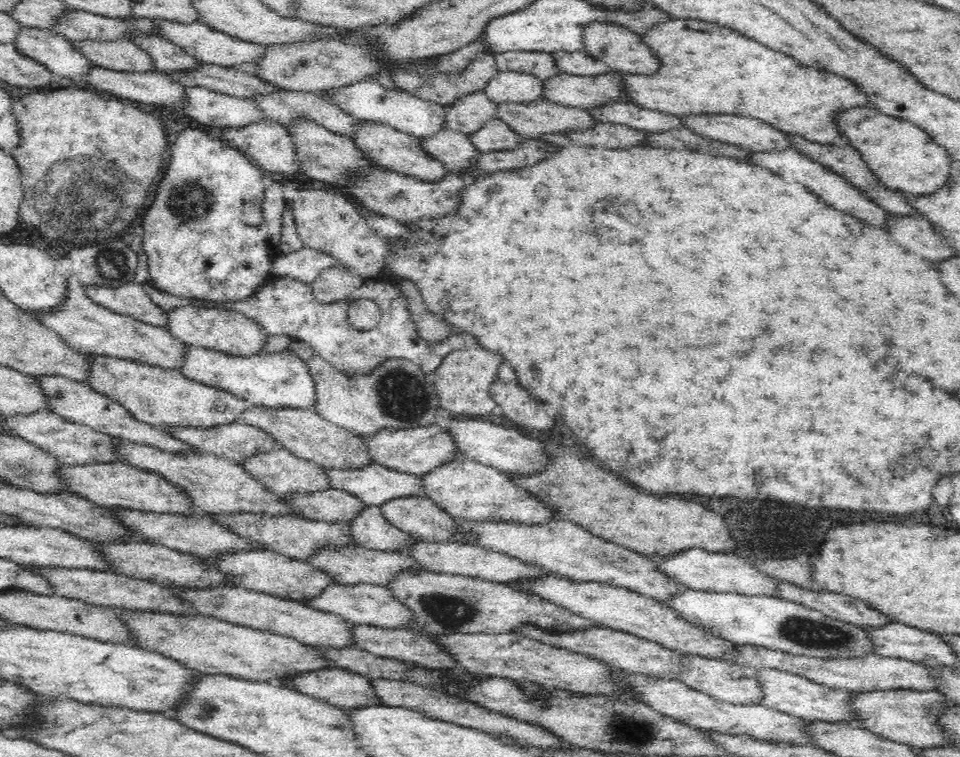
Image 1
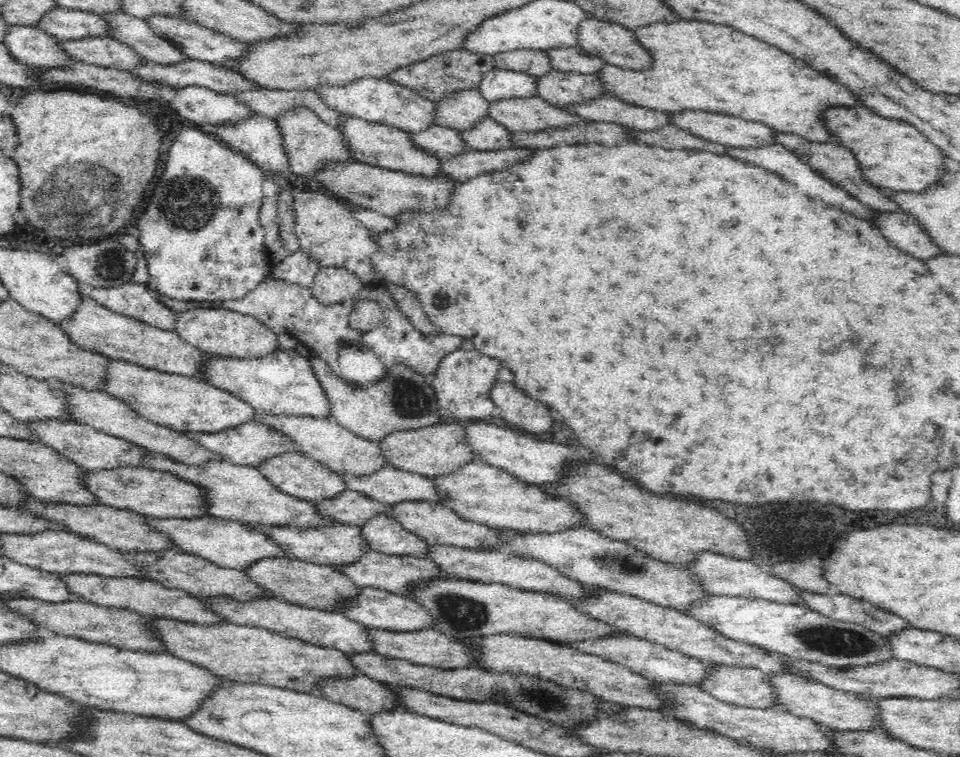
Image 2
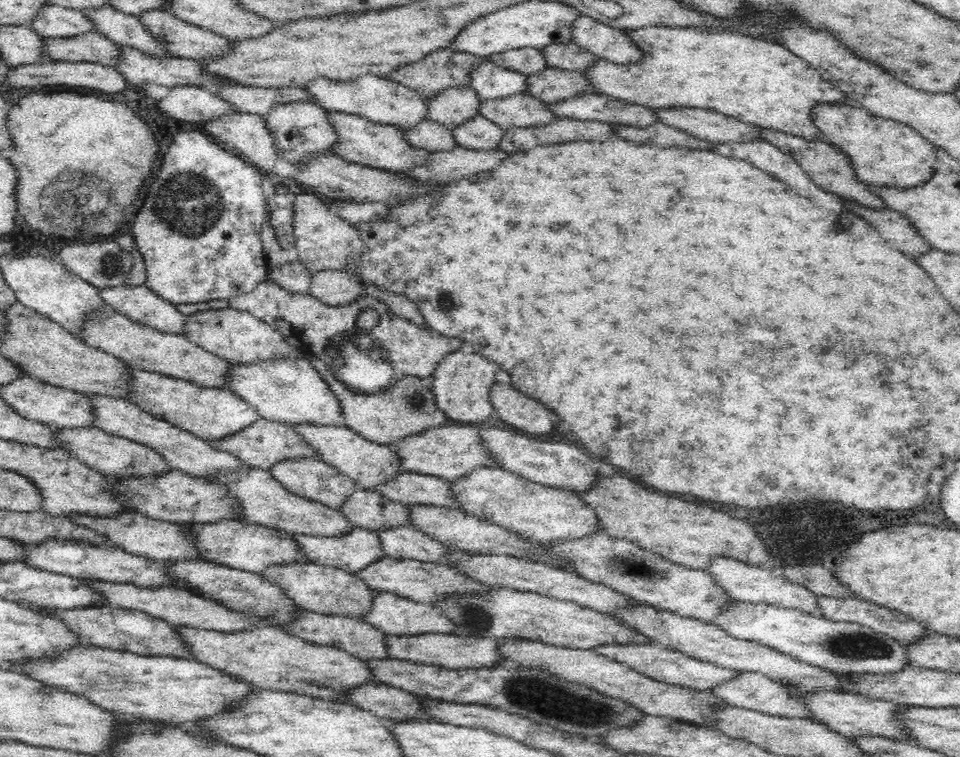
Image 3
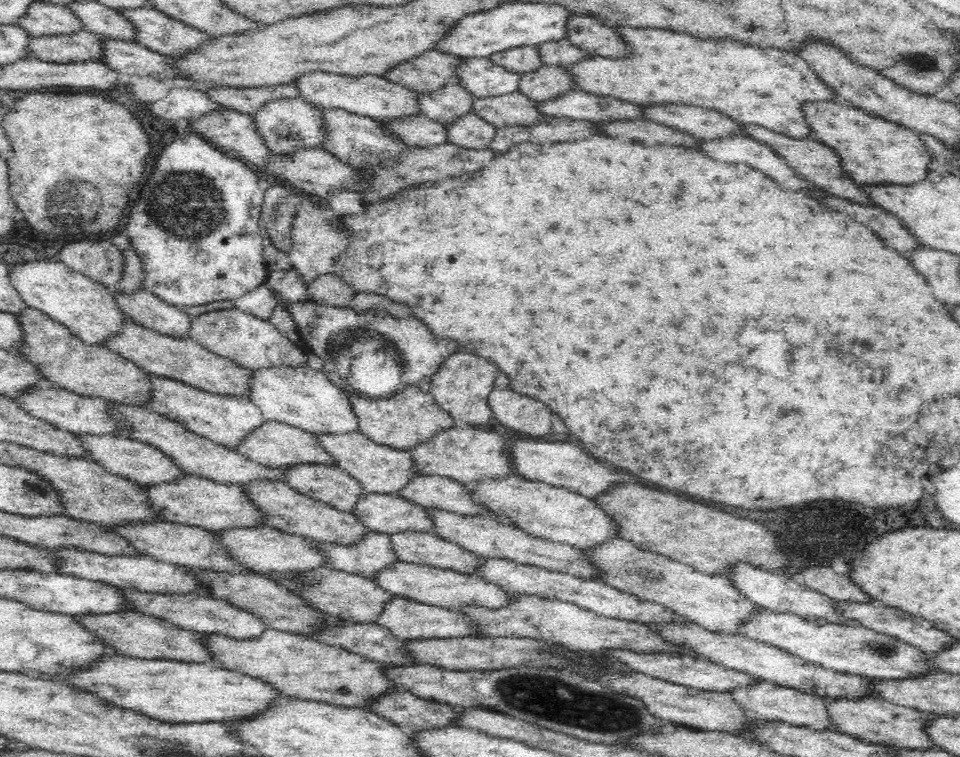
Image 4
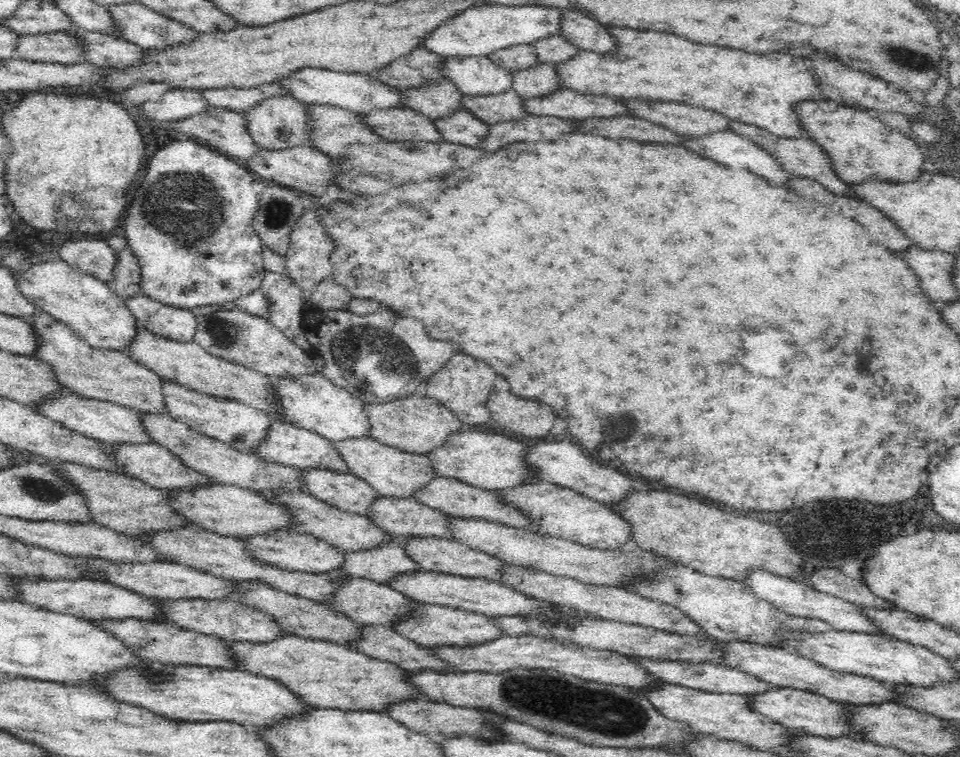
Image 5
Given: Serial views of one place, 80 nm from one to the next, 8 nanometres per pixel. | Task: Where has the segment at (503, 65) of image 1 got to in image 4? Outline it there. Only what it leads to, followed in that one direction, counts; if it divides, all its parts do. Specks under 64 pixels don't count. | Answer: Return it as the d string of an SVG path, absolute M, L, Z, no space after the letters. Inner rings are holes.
M532 45L506 49L490 55L489 58L502 68L520 75L533 71L543 64L539 58L538 47Z

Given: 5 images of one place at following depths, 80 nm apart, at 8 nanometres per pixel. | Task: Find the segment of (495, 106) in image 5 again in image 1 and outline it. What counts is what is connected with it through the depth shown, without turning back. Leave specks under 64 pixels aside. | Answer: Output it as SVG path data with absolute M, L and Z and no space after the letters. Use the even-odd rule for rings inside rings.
M544 96L527 103L505 102L497 104L496 118L506 123L516 134L523 139L540 138L544 133L570 132L573 130L584 130L595 125L589 111L580 108L560 106L549 101Z

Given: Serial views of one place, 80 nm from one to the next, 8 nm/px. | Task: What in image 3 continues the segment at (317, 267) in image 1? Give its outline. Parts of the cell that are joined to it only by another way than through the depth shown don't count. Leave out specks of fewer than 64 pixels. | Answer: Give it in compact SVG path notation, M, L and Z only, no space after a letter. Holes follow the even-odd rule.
M293 257L292 262L280 268L269 269L268 279L290 294L303 295L309 292L311 276L312 274L308 274L301 263Z

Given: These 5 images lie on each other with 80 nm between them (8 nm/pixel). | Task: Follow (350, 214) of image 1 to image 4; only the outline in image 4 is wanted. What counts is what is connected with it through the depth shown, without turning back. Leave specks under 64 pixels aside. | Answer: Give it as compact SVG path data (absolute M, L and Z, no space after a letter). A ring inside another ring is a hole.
M302 199L298 208L298 214L293 219L291 230L291 249L287 252L291 268L297 272L299 279L306 287L310 286L318 276L331 274L336 262L336 257L346 252L350 244L350 235L344 230L337 230L330 226L329 221L322 217L321 208L323 205L316 205L311 199Z

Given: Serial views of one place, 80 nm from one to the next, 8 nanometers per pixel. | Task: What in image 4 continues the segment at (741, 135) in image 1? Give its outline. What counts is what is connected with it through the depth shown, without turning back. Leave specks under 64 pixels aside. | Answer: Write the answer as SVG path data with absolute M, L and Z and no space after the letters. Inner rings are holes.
M661 104L656 106L642 106L646 120L672 126L680 132L690 134L692 138L710 140L718 136L738 135L741 132L740 123L730 120L728 116L708 110L708 108L694 108L694 106Z

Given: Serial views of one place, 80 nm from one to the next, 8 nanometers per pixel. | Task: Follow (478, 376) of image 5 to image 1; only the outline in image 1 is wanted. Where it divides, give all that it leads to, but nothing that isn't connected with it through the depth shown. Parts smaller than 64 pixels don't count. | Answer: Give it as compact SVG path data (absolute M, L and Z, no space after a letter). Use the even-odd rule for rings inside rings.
M478 346L468 348L468 350L458 349L458 351L450 352L435 371L435 380L432 382L440 406L458 416L466 416L467 419L470 416L489 415L497 404L491 397L490 388L492 382L496 380L500 364L502 364L502 358L494 356L492 352L484 352Z

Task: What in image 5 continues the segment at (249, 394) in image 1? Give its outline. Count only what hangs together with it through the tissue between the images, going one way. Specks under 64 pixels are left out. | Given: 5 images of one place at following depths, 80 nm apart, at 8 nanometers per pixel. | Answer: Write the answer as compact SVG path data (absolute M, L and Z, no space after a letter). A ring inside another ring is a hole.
M311 375L297 380L273 378L285 416L292 425L325 436L333 442L366 439L373 427L366 402L345 389L330 383L323 375Z

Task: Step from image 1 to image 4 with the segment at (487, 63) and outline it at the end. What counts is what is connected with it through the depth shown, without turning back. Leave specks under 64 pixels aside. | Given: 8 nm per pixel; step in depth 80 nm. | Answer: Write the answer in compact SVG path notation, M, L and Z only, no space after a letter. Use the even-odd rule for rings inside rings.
M430 48L418 56L395 64L382 77L402 85L406 90L425 93L458 83L455 68L461 60L458 56Z

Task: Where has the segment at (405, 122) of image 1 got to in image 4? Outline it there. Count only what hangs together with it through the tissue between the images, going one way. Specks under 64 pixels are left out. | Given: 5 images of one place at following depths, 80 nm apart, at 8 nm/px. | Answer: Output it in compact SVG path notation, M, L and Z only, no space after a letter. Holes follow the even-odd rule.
M310 71L302 73L294 83L298 97L318 108L342 108L374 120L419 113L418 93L406 90L402 85L390 82L380 75L350 76L346 73Z

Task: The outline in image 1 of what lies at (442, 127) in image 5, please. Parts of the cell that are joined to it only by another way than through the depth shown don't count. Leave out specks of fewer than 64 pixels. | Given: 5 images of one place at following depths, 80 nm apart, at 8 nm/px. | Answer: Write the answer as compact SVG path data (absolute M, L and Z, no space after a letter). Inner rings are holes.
M494 117L475 133L469 135L471 142L480 152L505 151L514 148L523 138L506 123Z

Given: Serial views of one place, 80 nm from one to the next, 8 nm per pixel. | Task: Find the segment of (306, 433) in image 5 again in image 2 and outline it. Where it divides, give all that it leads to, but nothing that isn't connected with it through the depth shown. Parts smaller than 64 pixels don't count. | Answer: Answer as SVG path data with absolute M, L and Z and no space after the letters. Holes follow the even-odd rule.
M254 420L224 433L186 433L186 435L192 437L192 439L198 439L210 451L222 453L228 460L232 460L238 465L258 467L270 458L276 458L276 456L282 456L282 454L292 454L292 452L300 453L300 445L290 435L279 432L274 426L265 424L263 420Z

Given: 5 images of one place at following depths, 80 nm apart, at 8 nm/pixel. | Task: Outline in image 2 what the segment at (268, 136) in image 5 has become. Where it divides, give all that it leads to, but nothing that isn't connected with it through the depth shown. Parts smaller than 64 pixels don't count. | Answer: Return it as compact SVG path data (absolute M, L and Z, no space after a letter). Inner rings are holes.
M296 106L282 111L274 119L283 140L283 151L290 170L297 175L310 177L320 167L326 166L326 161L352 160L339 129L326 123L312 108Z

